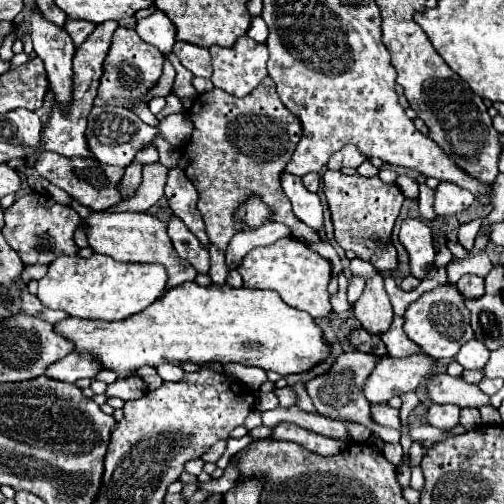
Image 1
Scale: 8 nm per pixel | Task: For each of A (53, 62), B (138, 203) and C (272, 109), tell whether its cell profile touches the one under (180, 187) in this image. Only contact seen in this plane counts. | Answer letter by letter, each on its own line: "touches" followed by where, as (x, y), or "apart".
A: apart
B: touches (165, 183)
C: touches (196, 204)

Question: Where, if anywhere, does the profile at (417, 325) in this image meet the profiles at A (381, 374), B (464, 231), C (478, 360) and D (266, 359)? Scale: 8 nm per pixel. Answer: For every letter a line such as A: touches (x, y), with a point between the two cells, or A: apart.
A: touches (429, 354)
B: apart
C: touches (463, 345)
D: apart

